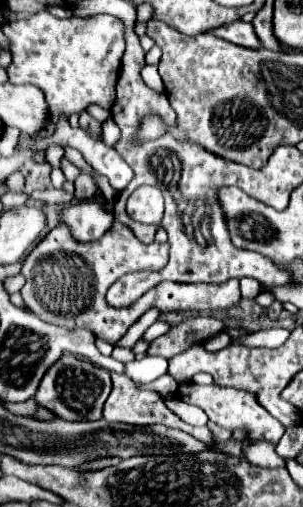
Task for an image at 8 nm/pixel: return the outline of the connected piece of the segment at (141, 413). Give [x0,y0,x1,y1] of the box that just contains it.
[103,373,213,445]

